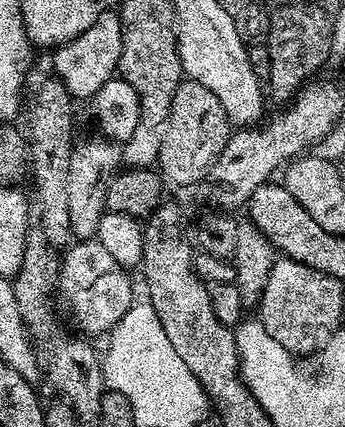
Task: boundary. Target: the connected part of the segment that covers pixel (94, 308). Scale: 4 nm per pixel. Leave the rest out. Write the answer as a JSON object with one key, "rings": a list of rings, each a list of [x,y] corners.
{"rings":[[[95,237],[74,242],[64,252],[61,259],[61,270],[57,277],[57,287],[65,294],[69,302],[69,311],[73,319],[81,323],[80,330],[86,336],[94,337],[102,331],[108,333],[127,313],[127,309],[135,302],[133,283],[129,280],[130,272],[103,249],[103,245]]]}

